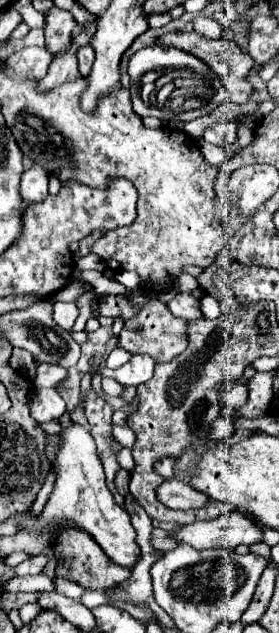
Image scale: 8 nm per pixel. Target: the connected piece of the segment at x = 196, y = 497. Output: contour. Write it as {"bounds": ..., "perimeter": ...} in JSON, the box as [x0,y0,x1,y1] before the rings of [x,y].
{"bounds":[157,479,209,509],"perimeter":[[[167,479],[157,489],[157,499],[171,509],[199,509],[209,503],[209,497],[205,497],[205,493],[177,479]]]}

